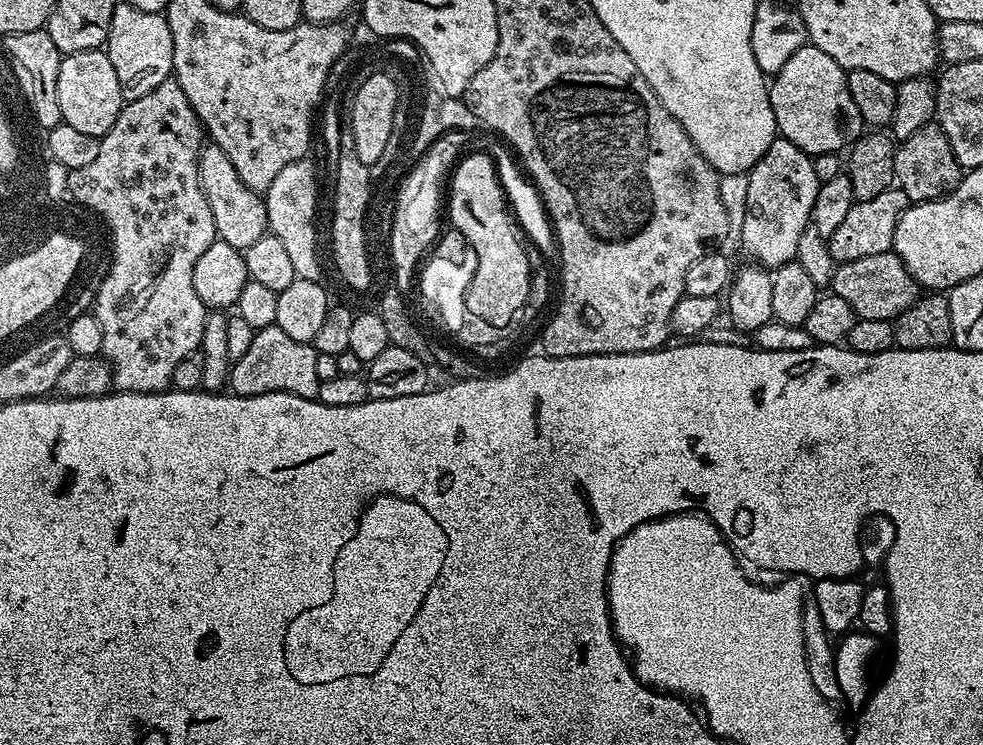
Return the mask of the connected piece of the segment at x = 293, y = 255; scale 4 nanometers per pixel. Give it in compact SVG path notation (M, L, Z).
M305 158L290 162L290 166L285 166L274 177L274 182L270 182L267 192L263 193L268 232L282 241L282 246L292 260L297 277L302 280L308 276L316 276L316 266L322 260L321 254L316 253L316 168L310 161L311 159Z

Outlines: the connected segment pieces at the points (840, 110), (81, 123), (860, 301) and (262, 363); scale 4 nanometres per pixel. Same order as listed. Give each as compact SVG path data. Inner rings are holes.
M810 42L804 43L800 49L794 51L781 70L771 77L768 97L774 110L777 133L783 139L794 142L794 146L798 146L813 158L827 152L843 153L845 149L855 144L865 131L866 125L862 114L858 114L854 98L850 98L848 72L842 66L838 66L838 62L834 62L834 58L826 54L826 50L818 50L818 46Z
M107 51L70 52L61 59L58 66L58 110L62 110L63 123L101 137L106 135L110 126L114 126L125 103L122 86L118 86L118 73L114 71Z
M894 250L882 254L870 254L866 258L854 258L854 262L836 265L836 273L832 276L831 295L842 298L849 303L857 318L878 318L895 321L921 295L922 289L916 283L910 270L902 262L902 258Z
M277 324L261 328L250 342L250 350L242 354L232 365L230 388L237 396L257 396L271 392L298 394L298 398L316 399L320 389L320 379L316 367L317 351L306 342L294 342L290 334L285 334Z

